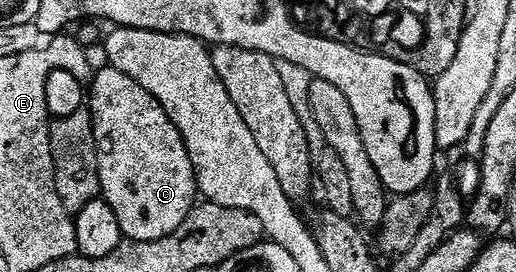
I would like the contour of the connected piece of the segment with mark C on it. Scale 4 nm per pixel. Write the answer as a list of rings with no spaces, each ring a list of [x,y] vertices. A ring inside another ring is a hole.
[[[110,65],[94,73],[87,90],[87,108],[93,113],[101,193],[111,204],[122,235],[130,242],[171,236],[187,220],[199,194],[191,156],[179,128],[155,96]]]

